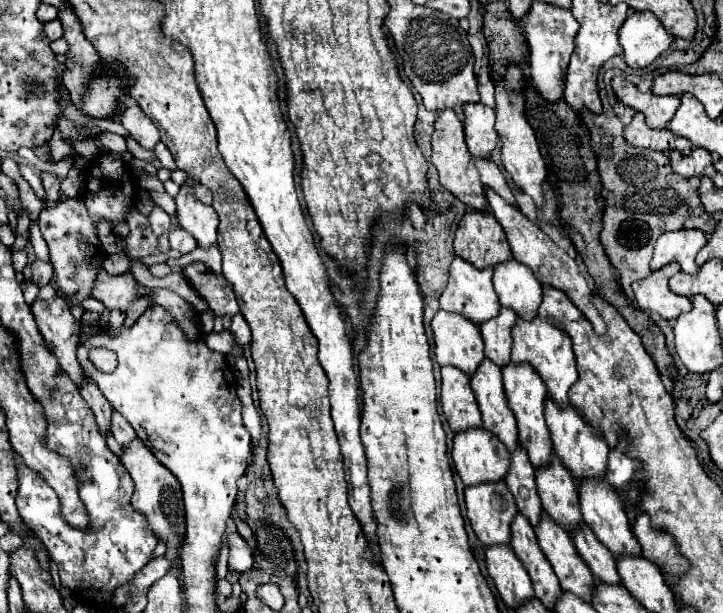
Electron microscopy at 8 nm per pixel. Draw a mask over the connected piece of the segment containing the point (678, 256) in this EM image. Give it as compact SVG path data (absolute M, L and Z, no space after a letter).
M680 229L680 231L664 233L656 241L650 269L658 271L664 265L676 261L680 263L684 273L696 273L698 265L694 263L694 259L696 259L696 253L704 247L704 243L706 243L706 237L698 229Z

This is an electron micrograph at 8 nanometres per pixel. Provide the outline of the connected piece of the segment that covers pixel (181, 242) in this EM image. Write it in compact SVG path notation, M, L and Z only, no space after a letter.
M178 227L178 229L170 231L170 247L172 247L174 251L180 251L180 253L184 255L184 253L190 253L192 249L196 249L198 245L196 245L196 239L192 239L190 233L184 233L184 231Z

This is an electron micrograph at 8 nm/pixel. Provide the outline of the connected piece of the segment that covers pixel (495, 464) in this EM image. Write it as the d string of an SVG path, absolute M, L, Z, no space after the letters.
M470 427L454 437L452 461L464 485L504 479L508 457L506 445L484 427Z

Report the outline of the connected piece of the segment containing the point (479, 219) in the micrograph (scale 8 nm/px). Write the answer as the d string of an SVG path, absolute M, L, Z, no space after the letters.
M468 211L456 229L454 251L478 269L512 259L506 233L492 213Z

